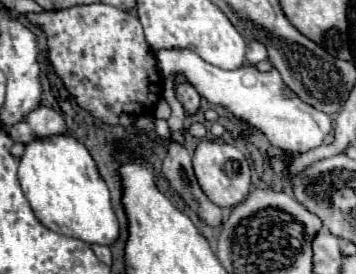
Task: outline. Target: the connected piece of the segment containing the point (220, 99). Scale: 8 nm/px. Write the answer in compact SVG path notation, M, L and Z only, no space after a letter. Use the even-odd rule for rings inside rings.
M159 49L155 51L157 69L163 79L171 75L183 75L201 97L205 97L213 105L225 107L237 119L247 121L255 129L259 129L271 145L291 151L305 153L323 143L323 137L331 131L331 117L323 111L301 101L281 79L281 75L273 69L269 73L261 73L255 65L245 65L235 71L219 69L207 61L203 61L197 53L189 49Z

